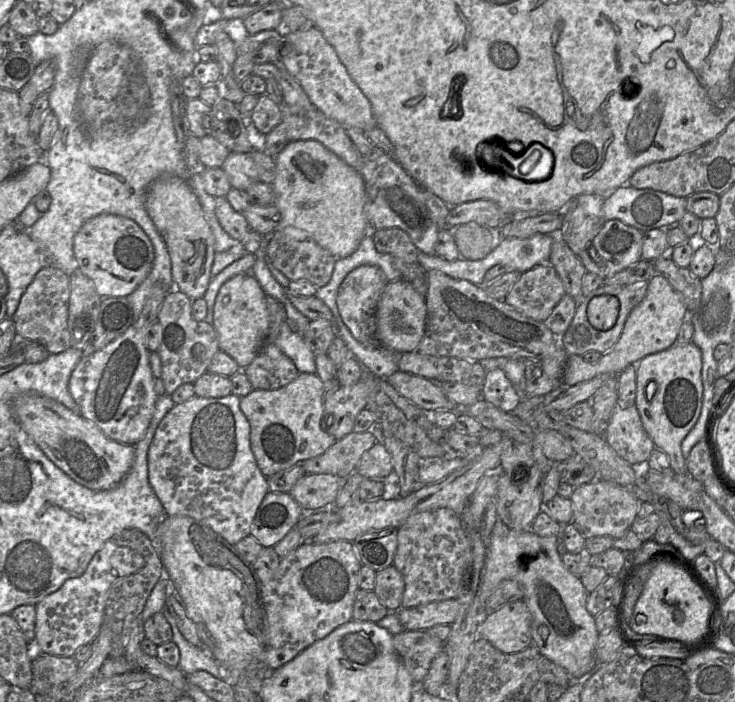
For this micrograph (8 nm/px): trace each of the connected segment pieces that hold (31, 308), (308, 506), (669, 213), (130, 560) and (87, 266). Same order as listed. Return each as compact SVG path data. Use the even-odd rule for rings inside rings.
M54 266L43 267L23 293L12 318L16 333L39 343L49 354L58 354L68 350L71 347L68 329L69 298L69 276Z
M305 474L288 493L304 512L334 508L343 480L331 474Z
M622 185L604 198L602 215L606 221L617 219L644 232L678 224L686 212L685 206L686 197L676 197L649 188L637 189L629 185Z
M108 540L93 556L81 576L66 580L57 591L35 605L35 651L72 657L79 647L90 645L103 625L105 605L112 584L121 577L138 572L143 566L144 559L141 554Z
M99 214L87 220L74 236L73 251L79 270L92 280L102 298L129 296L148 276L154 259L153 245L142 228L114 214Z

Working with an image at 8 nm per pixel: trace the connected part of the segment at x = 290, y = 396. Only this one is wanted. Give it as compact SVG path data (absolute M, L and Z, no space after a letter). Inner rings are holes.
M299 373L296 379L279 389L253 389L241 398L240 409L250 424L250 448L265 477L317 457L337 441L321 428L324 416L324 386L317 374Z

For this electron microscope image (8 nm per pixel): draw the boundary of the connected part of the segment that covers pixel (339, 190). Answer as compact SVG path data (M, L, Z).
M316 140L290 142L275 158L275 164L276 177L271 185L275 193L274 205L281 213L280 223L275 230L295 227L330 252L336 260L354 253L361 240L370 234L369 223L364 213L366 191L361 174Z

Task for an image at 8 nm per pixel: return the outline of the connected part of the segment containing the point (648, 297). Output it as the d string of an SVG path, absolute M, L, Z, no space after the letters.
M655 274L647 285L644 298L626 318L622 333L614 346L595 363L587 363L581 355L568 355L562 383L576 385L600 374L620 374L629 365L636 365L647 355L663 351L675 344L681 324L688 318L688 310L668 280Z

